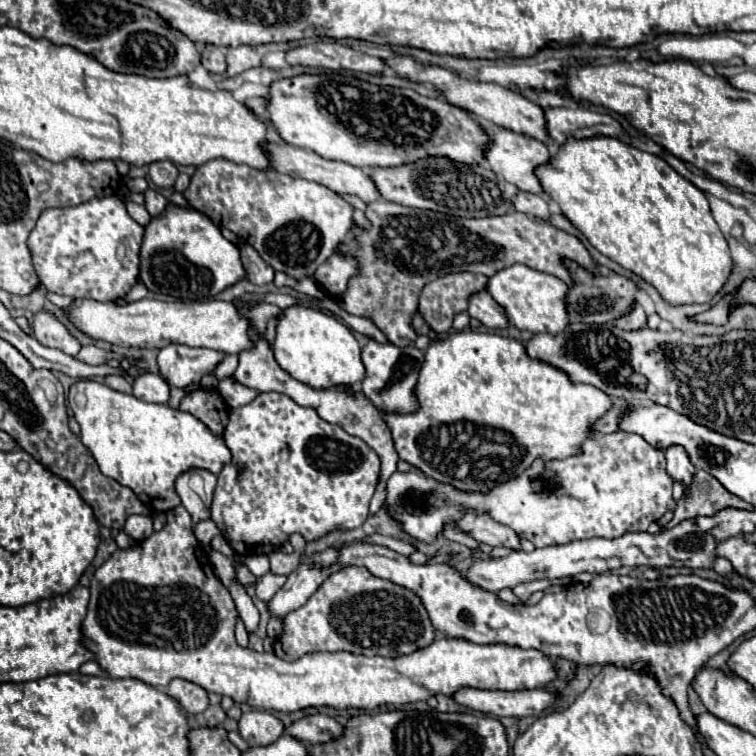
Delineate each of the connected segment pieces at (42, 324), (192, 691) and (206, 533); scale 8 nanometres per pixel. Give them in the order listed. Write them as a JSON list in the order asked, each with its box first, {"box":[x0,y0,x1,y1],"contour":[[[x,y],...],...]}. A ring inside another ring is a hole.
[{"box":[34,311,82,357],"contour":[[[38,311],[34,315],[34,335],[42,345],[60,349],[72,357],[76,357],[82,347],[80,341],[68,331],[68,327],[48,311]]]},{"box":[168,679,208,715],"contour":[[[184,679],[170,681],[168,695],[178,699],[180,705],[184,707],[184,711],[190,715],[198,715],[208,707],[208,693],[200,685],[184,681]]]},{"box":[196,519,224,545],"contour":[[[208,519],[208,521],[202,521],[196,525],[196,537],[202,545],[208,545],[210,539],[216,535],[224,535],[224,533],[222,533],[222,529],[218,529],[218,525],[214,525],[214,521]]]}]

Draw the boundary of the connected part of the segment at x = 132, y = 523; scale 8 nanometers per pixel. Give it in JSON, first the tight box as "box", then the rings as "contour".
{"box":[124,515,154,543],"contour":[[[130,515],[126,525],[124,525],[124,531],[138,543],[138,541],[144,541],[146,537],[150,537],[150,533],[154,531],[152,529],[152,519],[148,515]]]}

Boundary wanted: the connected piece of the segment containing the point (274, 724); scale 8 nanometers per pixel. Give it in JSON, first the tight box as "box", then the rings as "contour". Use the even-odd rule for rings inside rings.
{"box":[238,711,286,747],"contour":[[[268,711],[244,713],[238,721],[240,735],[250,747],[266,747],[284,735],[286,725]]]}

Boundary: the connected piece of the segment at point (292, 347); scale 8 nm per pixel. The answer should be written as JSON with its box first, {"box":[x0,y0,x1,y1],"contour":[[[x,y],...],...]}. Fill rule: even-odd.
{"box":[272,307,366,391],"contour":[[[306,307],[284,309],[284,315],[280,317],[276,327],[276,341],[272,351],[278,365],[286,373],[290,373],[290,377],[318,391],[354,387],[362,383],[362,377],[366,377],[360,345],[354,333],[338,319],[322,311],[314,311]]]}

